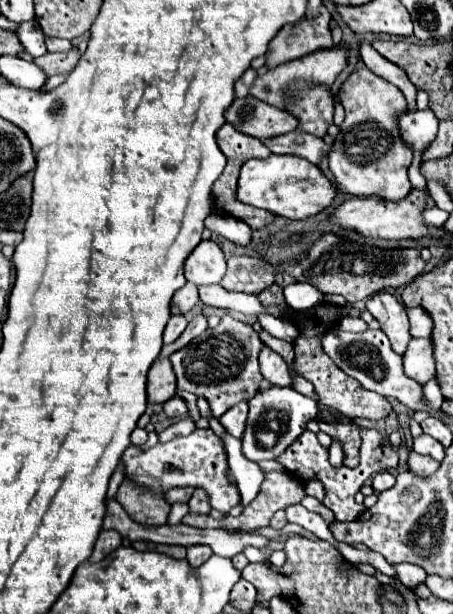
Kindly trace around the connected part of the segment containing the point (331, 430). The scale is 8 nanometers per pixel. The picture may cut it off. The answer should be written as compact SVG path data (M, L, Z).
M318 421L318 426L323 433L327 433L331 439L337 439L341 441L343 445L343 453L345 453L345 461L343 465L345 467L355 467L359 465L359 447L361 447L361 427L353 421L347 421L347 423L341 423L337 427L329 427L327 423Z

